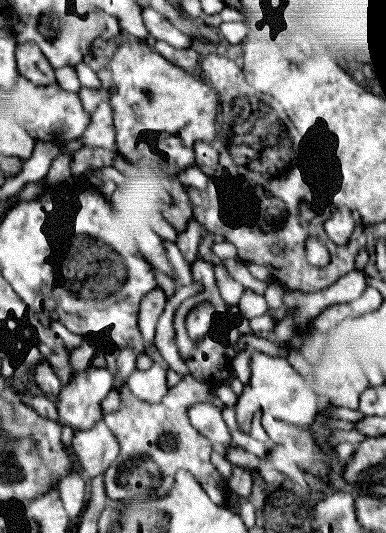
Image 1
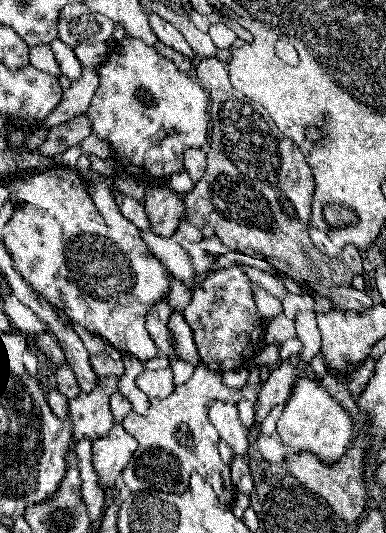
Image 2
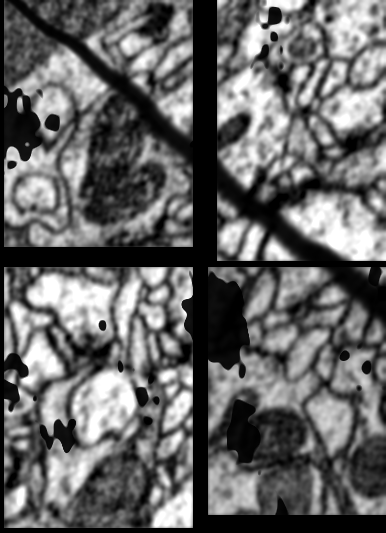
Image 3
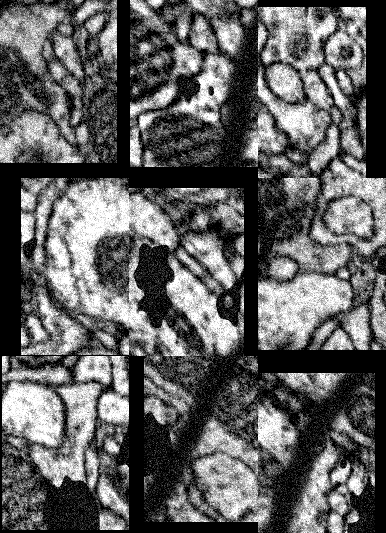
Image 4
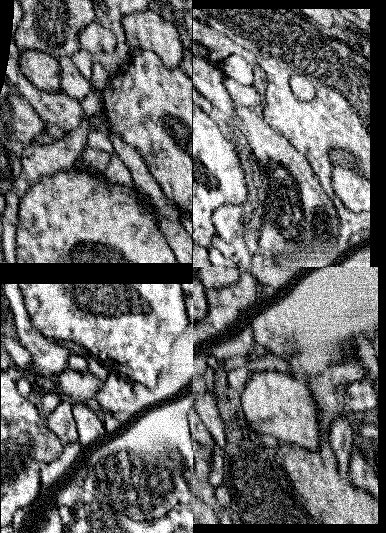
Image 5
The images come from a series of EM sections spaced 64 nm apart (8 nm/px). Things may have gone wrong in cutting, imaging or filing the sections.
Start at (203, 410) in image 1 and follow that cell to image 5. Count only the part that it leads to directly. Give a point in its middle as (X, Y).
(206, 406)

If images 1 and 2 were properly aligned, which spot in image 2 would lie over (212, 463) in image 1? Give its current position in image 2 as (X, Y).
(219, 456)

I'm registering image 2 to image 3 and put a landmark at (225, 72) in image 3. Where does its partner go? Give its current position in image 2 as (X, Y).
(162, 47)

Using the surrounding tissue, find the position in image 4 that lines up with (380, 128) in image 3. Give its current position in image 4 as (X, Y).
(273, 138)

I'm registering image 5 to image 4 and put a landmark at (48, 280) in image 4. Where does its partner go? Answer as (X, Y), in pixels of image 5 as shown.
(19, 295)

